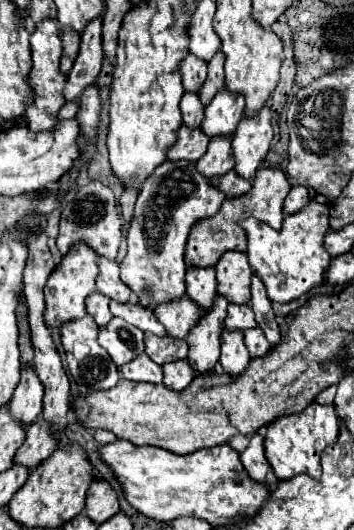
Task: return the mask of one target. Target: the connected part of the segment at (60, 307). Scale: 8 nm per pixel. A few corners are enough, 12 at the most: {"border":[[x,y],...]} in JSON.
{"border":[[69,249],[45,285],[47,325],[87,313],[99,255]]}

